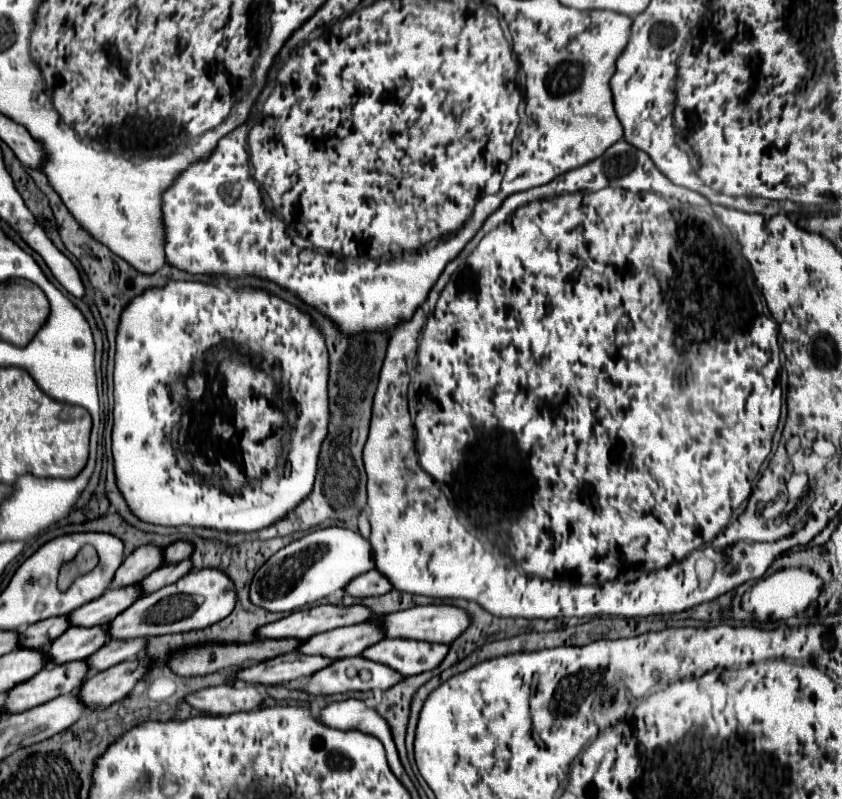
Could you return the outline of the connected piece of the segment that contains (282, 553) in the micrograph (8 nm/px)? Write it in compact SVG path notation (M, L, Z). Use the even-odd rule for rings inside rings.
M322 528L278 550L256 574L250 586L252 604L270 612L292 612L344 588L352 578L374 568L370 544L346 528Z

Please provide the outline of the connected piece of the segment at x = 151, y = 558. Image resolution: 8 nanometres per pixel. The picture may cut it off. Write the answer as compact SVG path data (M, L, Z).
M140 546L130 556L124 558L120 568L116 570L112 586L126 588L138 584L144 576L148 576L160 566L162 566L162 550L156 546Z

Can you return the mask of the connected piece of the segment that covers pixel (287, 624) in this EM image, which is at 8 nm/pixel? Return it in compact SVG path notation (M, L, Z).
M314 606L308 610L292 612L286 618L258 628L256 638L298 638L308 640L314 634L334 630L340 626L360 624L372 618L372 612L366 606Z

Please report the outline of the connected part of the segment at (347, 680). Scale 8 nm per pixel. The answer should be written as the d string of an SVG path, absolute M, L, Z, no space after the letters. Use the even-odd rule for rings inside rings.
M354 656L332 662L330 666L314 672L312 676L308 676L308 682L300 686L300 690L316 696L342 694L350 690L386 690L402 678L404 676L390 666L370 662L362 656Z

